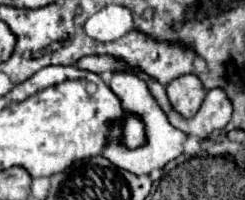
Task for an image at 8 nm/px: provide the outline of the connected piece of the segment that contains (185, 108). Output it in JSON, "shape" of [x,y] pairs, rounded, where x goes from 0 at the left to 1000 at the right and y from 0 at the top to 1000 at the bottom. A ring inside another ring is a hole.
{"shape":[[[751,375],[678,425],[678,475],[702,545],[751,595],[784,595],[833,485],[833,435],[800,375]]]}

